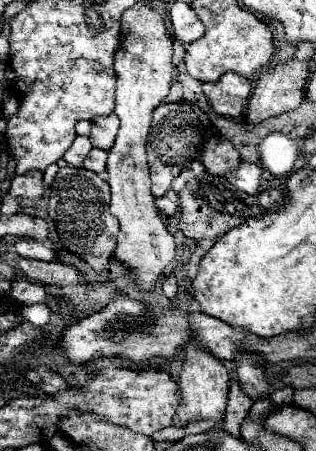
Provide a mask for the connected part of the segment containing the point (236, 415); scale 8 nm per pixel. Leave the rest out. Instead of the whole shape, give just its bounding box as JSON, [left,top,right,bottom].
[225,382,251,434]

